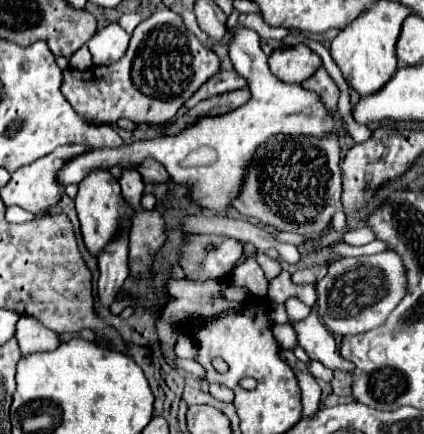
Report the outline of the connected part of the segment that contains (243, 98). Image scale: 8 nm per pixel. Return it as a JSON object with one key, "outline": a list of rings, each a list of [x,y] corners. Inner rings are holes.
{"outline":[[[236,89],[236,91],[228,91],[216,97],[210,97],[206,101],[200,101],[196,107],[188,109],[186,115],[178,117],[178,121],[166,123],[164,125],[164,133],[178,133],[178,129],[184,129],[188,125],[192,125],[196,119],[200,117],[212,117],[212,115],[222,115],[226,111],[232,111],[236,107],[240,107],[242,103],[246,103],[250,99],[250,91],[248,89]]]}

